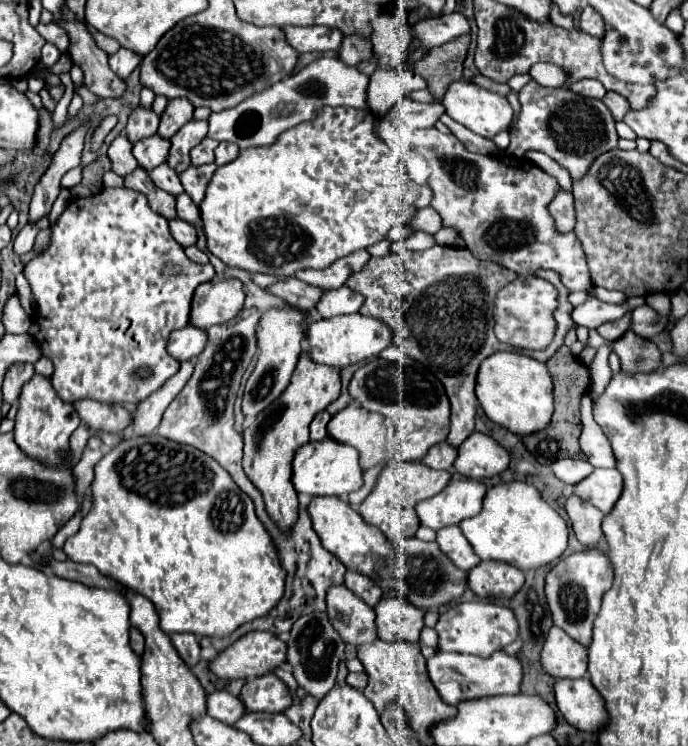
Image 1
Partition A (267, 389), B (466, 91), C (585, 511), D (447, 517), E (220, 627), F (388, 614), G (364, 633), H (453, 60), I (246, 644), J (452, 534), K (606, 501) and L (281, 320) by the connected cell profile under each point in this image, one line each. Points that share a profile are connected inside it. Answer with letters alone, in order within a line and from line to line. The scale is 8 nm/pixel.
A L
B
C
D
E
F
G
H
I
J
K

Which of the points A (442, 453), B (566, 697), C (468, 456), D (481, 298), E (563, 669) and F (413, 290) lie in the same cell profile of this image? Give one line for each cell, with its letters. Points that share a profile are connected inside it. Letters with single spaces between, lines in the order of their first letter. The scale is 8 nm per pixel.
A
B
C
D F
E

